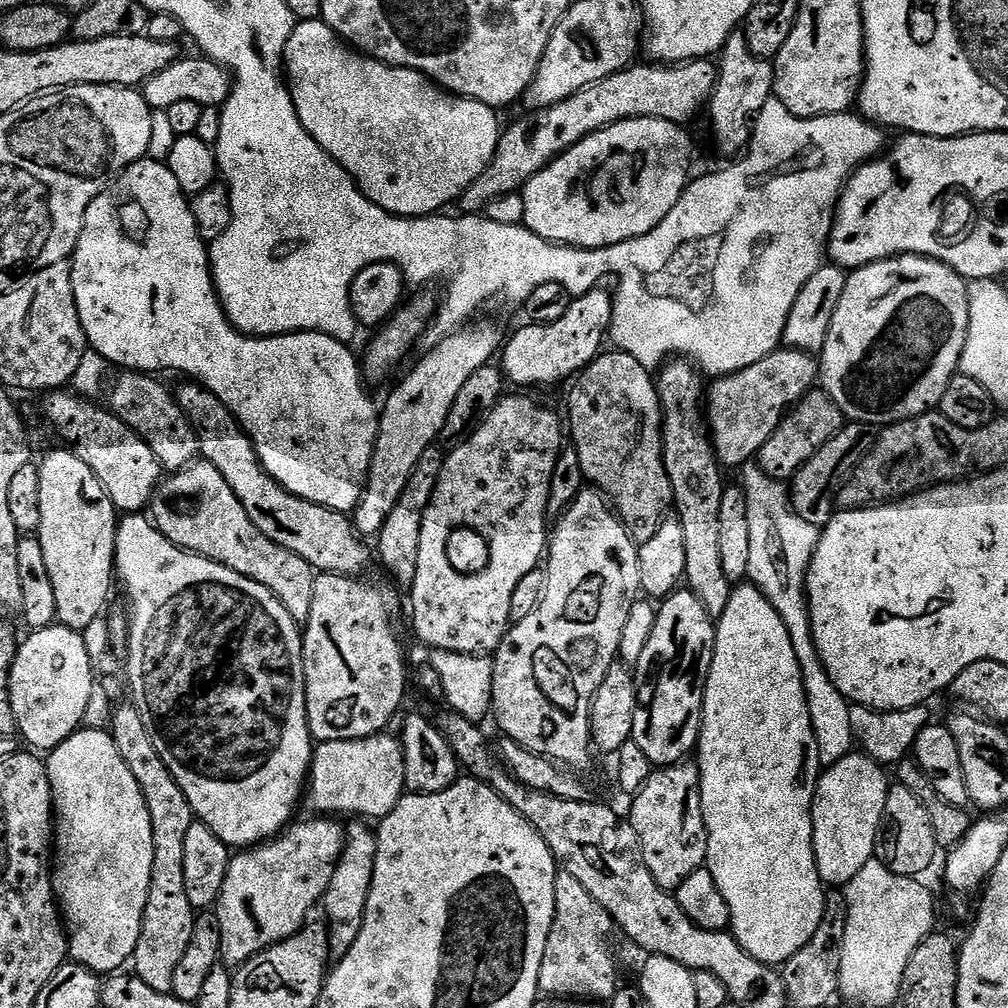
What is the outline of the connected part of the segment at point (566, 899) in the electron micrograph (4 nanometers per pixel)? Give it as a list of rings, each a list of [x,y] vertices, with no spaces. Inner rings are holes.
[[[563,870],[556,873],[554,898],[556,913],[550,938],[546,938],[546,950],[538,974],[540,992],[548,998],[575,998],[585,1002],[611,1001],[618,981],[616,956],[608,941],[608,935],[614,932],[608,911],[596,901],[590,890],[586,890],[586,886],[582,886],[582,882],[578,882],[578,878],[574,878],[574,874]]]

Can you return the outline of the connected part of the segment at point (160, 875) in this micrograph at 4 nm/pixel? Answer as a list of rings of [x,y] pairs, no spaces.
[[[125,702],[112,713],[110,731],[114,738],[114,746],[126,758],[126,766],[134,774],[138,786],[142,790],[142,798],[146,798],[146,810],[150,810],[150,822],[154,830],[154,866],[150,874],[150,890],[146,898],[144,925],[138,938],[138,946],[134,957],[135,975],[146,982],[146,986],[154,986],[154,990],[171,993],[174,986],[174,970],[178,970],[178,962],[182,962],[182,954],[186,954],[186,946],[190,946],[190,934],[194,934],[194,922],[198,915],[190,898],[186,898],[186,873],[182,871],[184,851],[186,851],[186,834],[194,823],[194,813],[186,794],[182,794],[182,786],[170,774],[166,762],[162,762],[162,754],[158,754],[158,746],[154,746],[154,738],[150,738],[150,730],[146,730],[146,722],[142,722],[142,714],[135,704]]]

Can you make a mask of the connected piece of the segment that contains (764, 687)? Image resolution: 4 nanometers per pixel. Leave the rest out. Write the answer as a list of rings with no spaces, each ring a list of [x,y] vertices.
[[[750,582],[733,587],[730,602],[726,602],[724,612],[715,621],[716,641],[712,651],[712,665],[708,671],[708,680],[704,683],[704,716],[700,719],[700,743],[698,745],[698,767],[700,769],[700,805],[704,815],[704,825],[708,831],[708,858],[706,867],[714,878],[722,898],[729,910],[728,922],[733,938],[740,943],[742,950],[750,954],[758,962],[769,966],[782,966],[810,938],[814,938],[814,930],[826,918],[824,912],[824,891],[826,885],[818,874],[818,866],[814,858],[812,845],[812,799],[816,796],[816,781],[822,772],[820,755],[814,742],[814,730],[810,722],[810,710],[806,702],[806,690],[802,682],[802,674],[798,666],[798,658],[794,654],[794,644],[790,642],[790,634],[778,618],[778,610],[770,606],[770,602]]]

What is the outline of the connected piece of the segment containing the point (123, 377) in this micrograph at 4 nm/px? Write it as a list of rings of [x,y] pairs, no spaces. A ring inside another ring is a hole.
[[[124,370],[119,373],[116,385],[112,388],[112,404],[110,410],[130,430],[134,430],[154,450],[154,458],[158,458],[161,469],[171,474],[180,472],[200,456],[200,443],[196,431],[176,405],[175,395],[164,384],[159,384],[157,377],[143,372]]]

